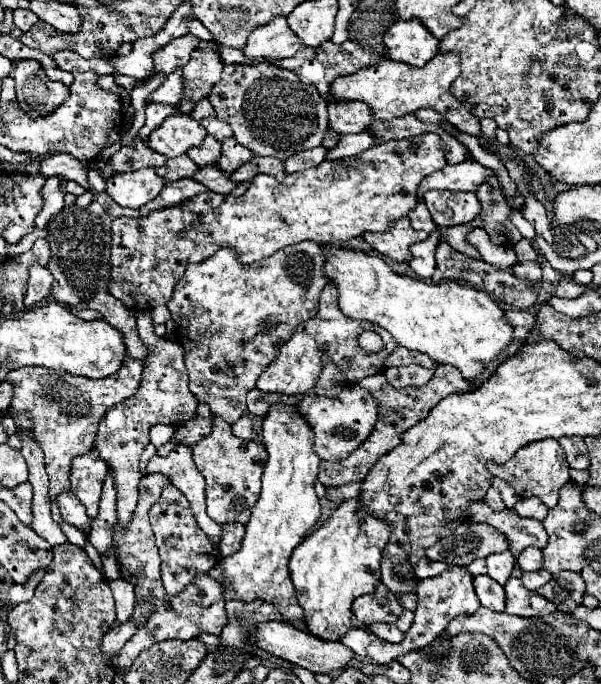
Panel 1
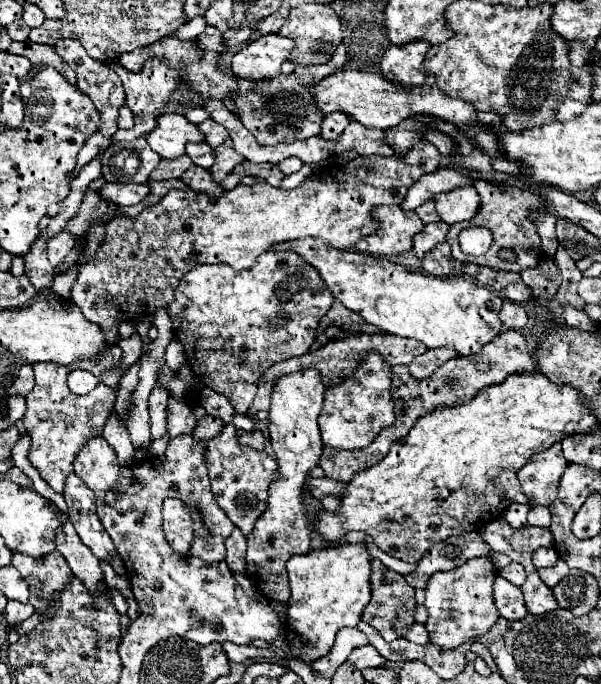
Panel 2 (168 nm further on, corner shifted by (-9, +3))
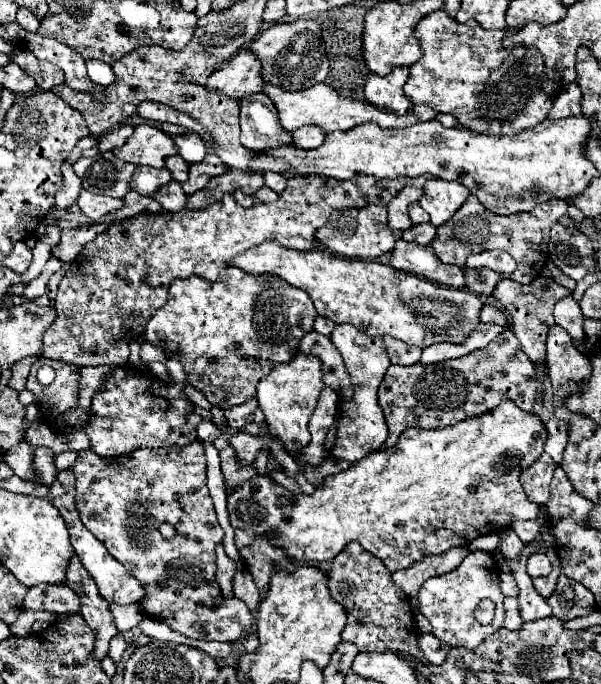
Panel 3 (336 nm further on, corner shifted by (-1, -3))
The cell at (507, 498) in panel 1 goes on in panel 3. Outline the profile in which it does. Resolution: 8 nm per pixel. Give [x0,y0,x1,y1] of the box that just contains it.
[500,527,522,559]

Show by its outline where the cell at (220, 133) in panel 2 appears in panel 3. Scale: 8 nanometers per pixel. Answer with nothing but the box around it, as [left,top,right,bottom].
[172,133,208,163]

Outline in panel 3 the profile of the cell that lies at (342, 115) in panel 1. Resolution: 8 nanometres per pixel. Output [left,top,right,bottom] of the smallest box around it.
[294,125,326,149]

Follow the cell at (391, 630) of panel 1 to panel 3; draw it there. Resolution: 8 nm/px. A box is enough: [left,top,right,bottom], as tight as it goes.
[418,633,450,665]

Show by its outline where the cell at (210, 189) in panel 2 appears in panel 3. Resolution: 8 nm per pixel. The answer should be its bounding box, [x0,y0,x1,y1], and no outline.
[152,181,188,211]

